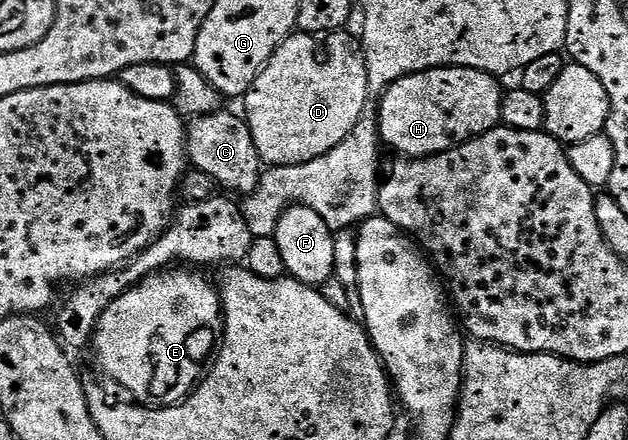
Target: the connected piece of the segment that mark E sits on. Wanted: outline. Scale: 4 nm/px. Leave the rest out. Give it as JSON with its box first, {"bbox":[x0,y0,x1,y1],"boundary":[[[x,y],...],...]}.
{"bbox":[94,270,224,407],"boundary":[[[188,270],[192,272],[160,272],[157,276],[151,274],[145,275],[140,283],[123,292],[118,299],[107,308],[102,314],[102,318],[96,324],[94,333],[94,349],[96,348],[96,360],[100,363],[100,368],[116,384],[132,392],[141,405],[149,407],[171,407],[185,400],[192,392],[193,388],[200,383],[206,372],[206,365],[213,359],[218,345],[222,340],[224,331],[224,310],[220,306],[220,294],[215,283],[212,284],[204,276],[199,276],[199,271]]]}

